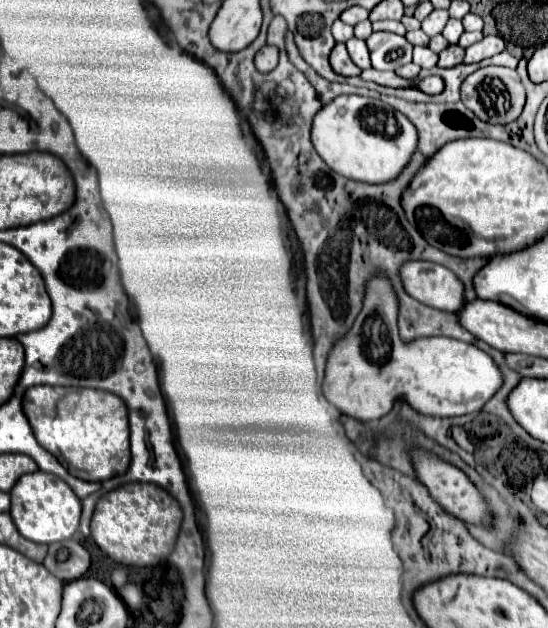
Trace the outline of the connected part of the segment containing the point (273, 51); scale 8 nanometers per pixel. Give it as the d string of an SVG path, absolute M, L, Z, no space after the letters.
M263 46L255 56L255 66L259 72L271 72L277 66L279 60L279 48L277 46Z

